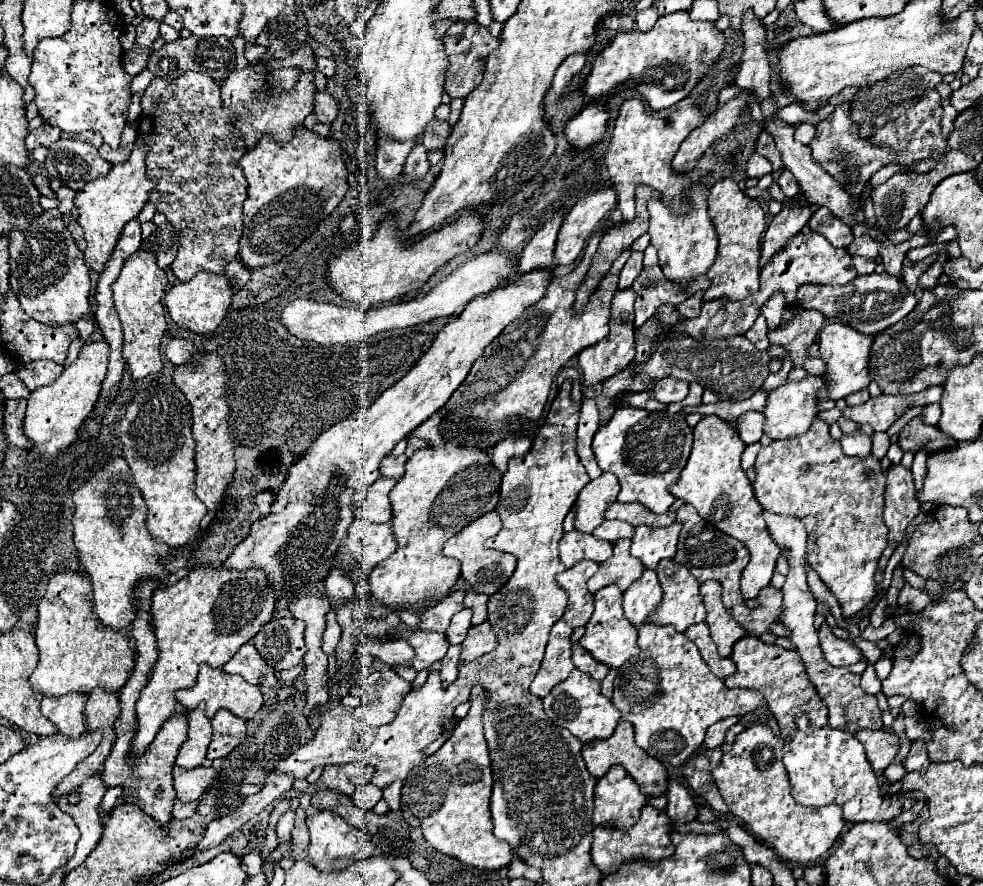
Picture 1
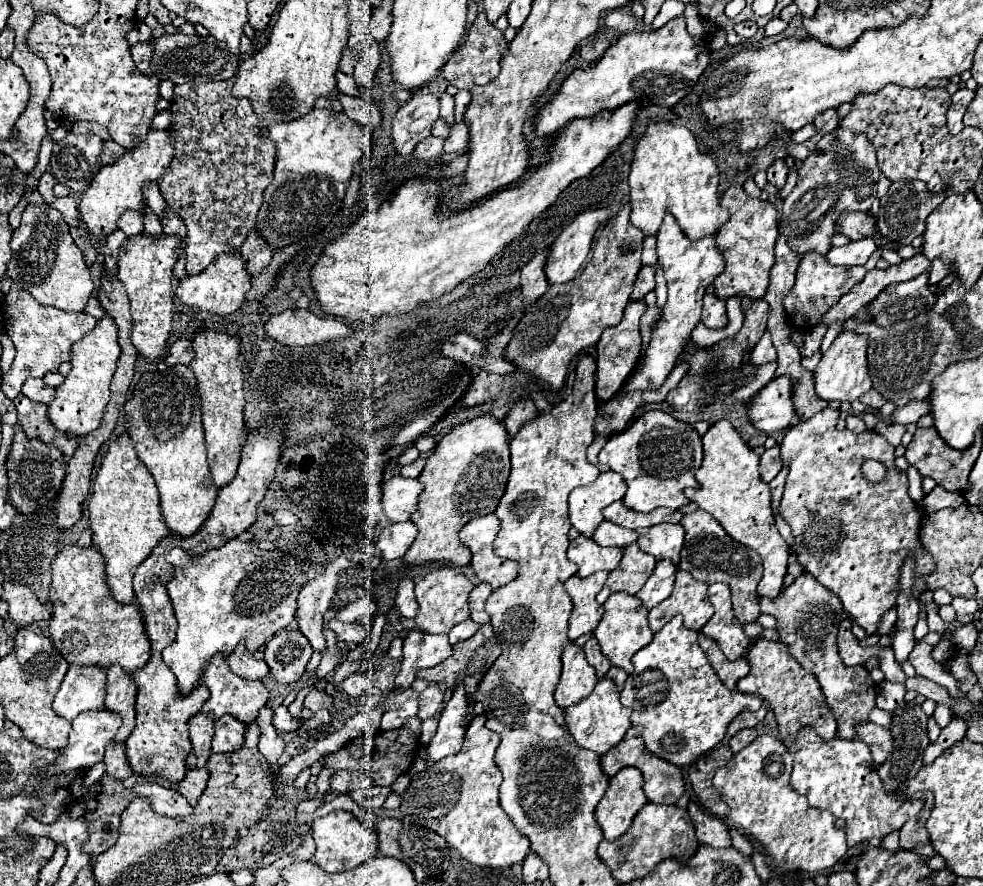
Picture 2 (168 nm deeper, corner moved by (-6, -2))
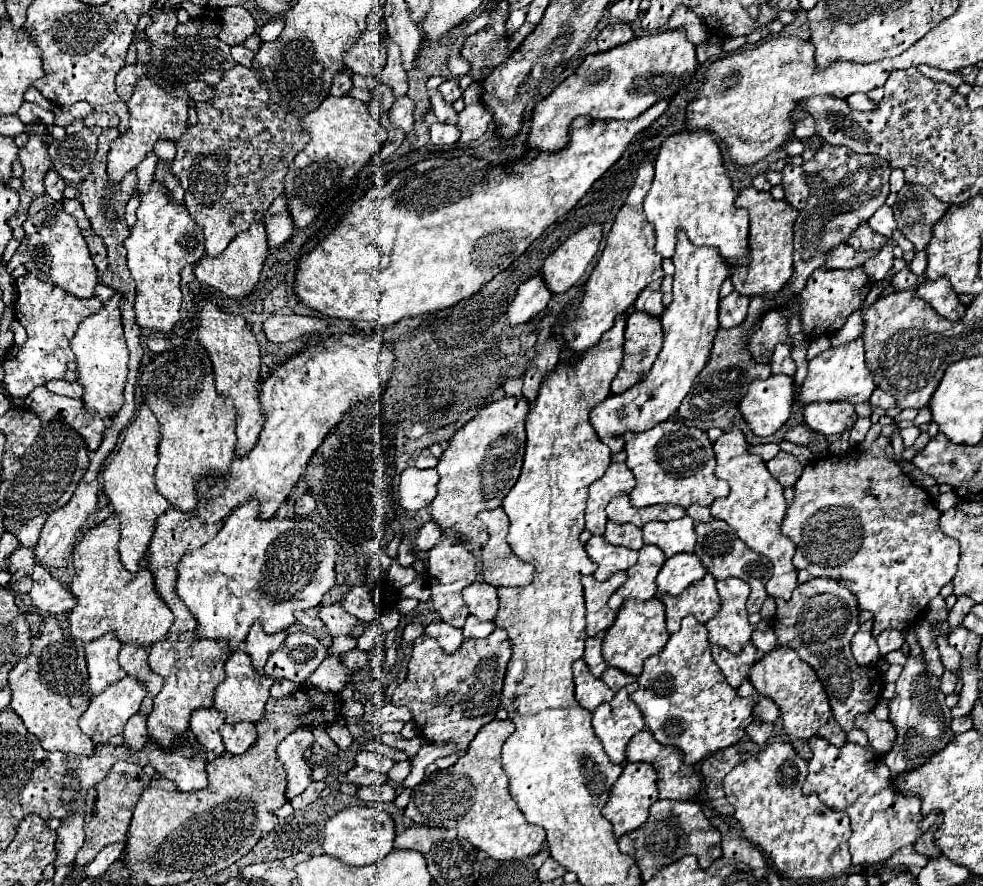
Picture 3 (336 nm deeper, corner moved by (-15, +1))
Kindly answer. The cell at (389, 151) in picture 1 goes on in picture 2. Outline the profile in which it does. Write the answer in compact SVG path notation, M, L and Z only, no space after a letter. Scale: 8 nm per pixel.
M414 93L412 99L398 109L392 119L392 145L398 157L410 155L414 147L430 135L438 111L438 97L430 93Z

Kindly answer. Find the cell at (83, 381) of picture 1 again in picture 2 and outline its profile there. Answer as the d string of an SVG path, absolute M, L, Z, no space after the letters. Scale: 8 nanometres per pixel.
M104 315L96 323L96 327L78 343L74 343L72 349L72 371L64 379L60 387L56 387L54 401L48 405L48 421L62 433L74 433L78 437L84 437L98 429L100 419L104 415L104 407L110 399L110 381L116 371L116 361L120 357L120 345L118 345L118 329L112 317Z

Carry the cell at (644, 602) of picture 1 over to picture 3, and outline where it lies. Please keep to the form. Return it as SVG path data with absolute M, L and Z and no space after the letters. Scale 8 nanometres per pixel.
M675 554L663 564L657 576L657 586L659 592L675 596L681 594L681 590L685 590L695 580L701 580L705 574L707 568L699 562L697 554Z

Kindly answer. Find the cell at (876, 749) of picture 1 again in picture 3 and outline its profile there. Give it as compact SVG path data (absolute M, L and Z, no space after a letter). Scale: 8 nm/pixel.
M873 712L857 714L855 726L869 736L869 744L877 754L887 754L895 742L895 728L891 722L881 722Z

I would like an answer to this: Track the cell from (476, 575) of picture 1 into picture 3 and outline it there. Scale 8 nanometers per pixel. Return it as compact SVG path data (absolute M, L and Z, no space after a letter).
M503 508L483 510L479 512L479 520L489 530L489 542L481 550L485 582L495 588L529 584L533 578L533 566L517 558L509 548L505 540L509 530L509 518Z

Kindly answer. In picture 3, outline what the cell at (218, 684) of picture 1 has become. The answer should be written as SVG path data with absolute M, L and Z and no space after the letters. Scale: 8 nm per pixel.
M233 652L231 658L225 664L225 680L215 690L215 708L219 712L225 712L225 720L229 724L237 722L259 722L265 716L265 704L269 700L269 688L273 686L273 680L261 672L255 672L251 666L251 658L245 652Z

